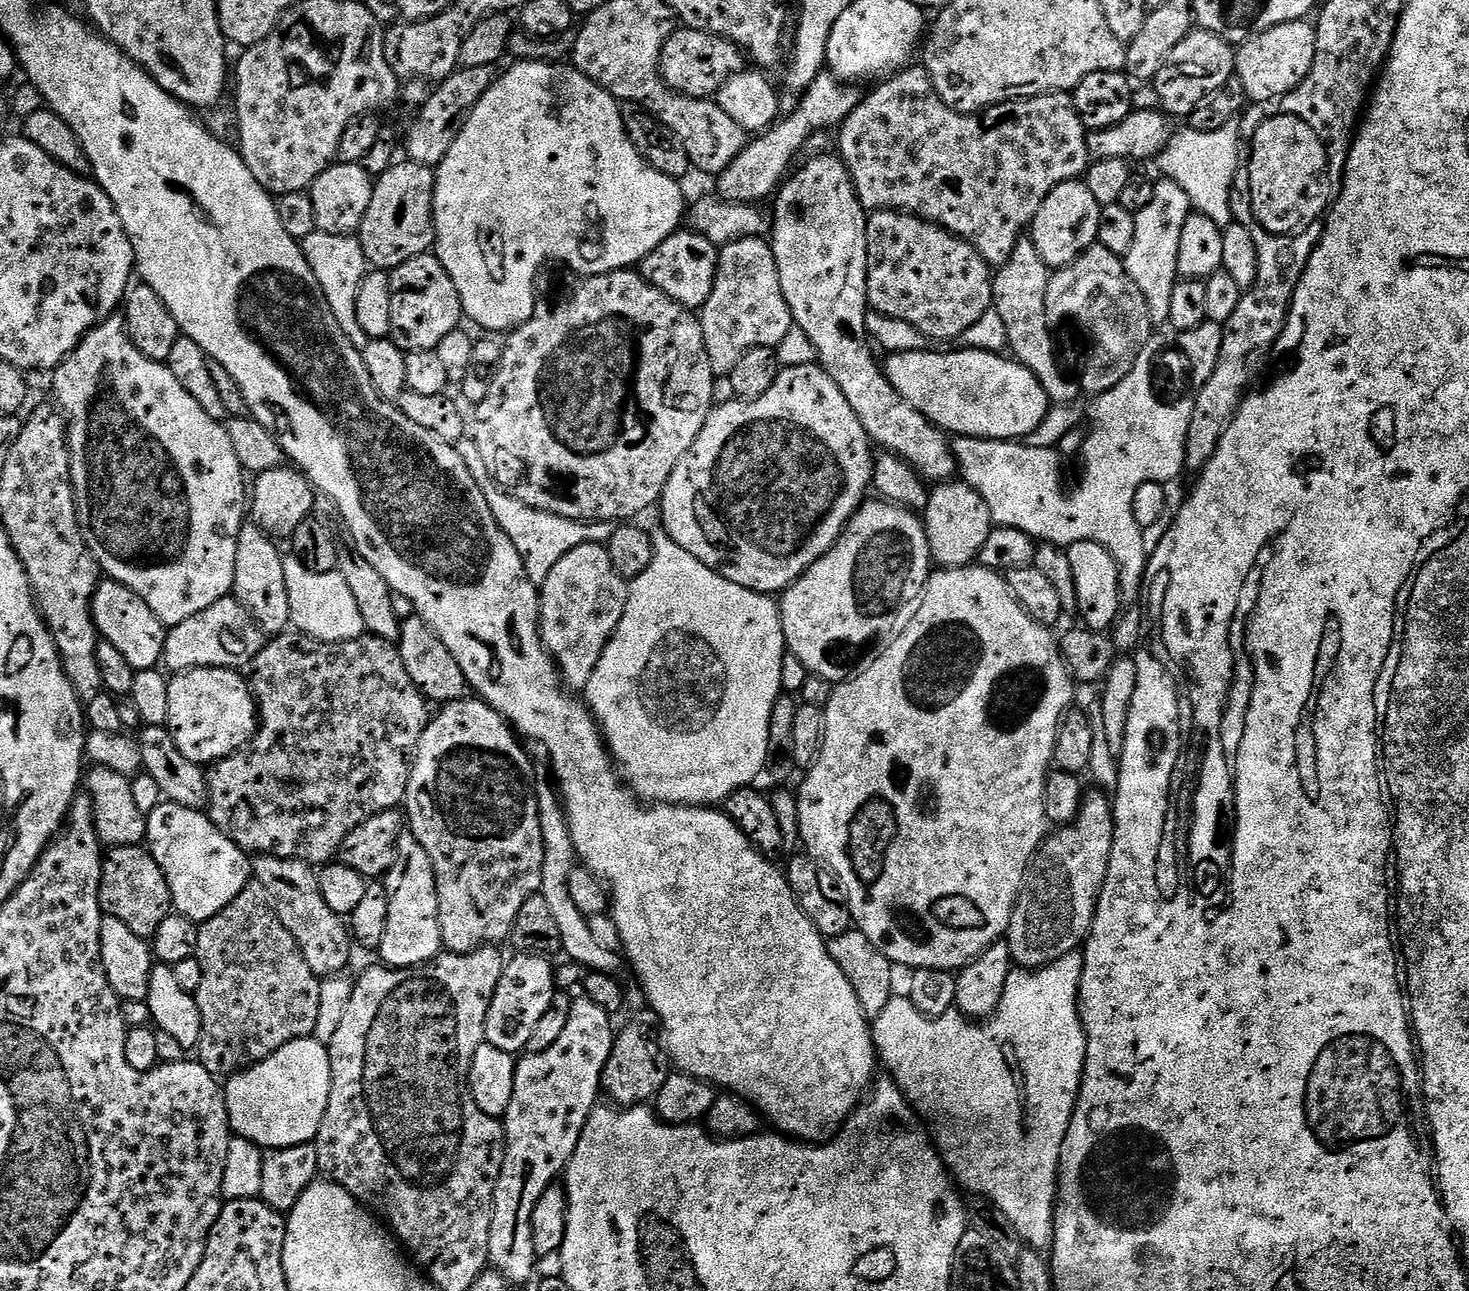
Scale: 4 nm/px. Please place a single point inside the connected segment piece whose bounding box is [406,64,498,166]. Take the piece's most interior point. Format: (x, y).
(440, 120)

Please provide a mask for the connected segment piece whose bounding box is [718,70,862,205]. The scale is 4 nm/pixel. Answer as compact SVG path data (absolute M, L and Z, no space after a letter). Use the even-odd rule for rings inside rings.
M831 71L821 72L799 97L797 109L779 119L759 138L748 143L742 150L742 154L738 154L738 158L734 158L734 162L730 162L730 166L726 166L726 170L720 173L719 199L729 200L735 204L755 205L759 205L760 200L766 199L768 195L769 199L784 183L793 167L792 159L800 151L805 151L813 133L835 129L843 124L847 116L860 105L862 92L856 88L859 87L839 80L837 76L832 75Z

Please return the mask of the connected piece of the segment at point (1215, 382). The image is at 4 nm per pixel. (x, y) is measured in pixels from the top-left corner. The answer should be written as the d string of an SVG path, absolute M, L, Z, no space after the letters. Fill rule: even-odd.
M1259 226L1252 228L1254 246L1258 250L1258 274L1252 287L1241 295L1234 314L1230 314L1224 323L1222 354L1218 354L1218 366L1214 366L1210 382L1199 385L1197 392L1200 393L1194 396L1185 444L1189 469L1199 470L1207 466L1228 421L1236 415L1246 393L1253 387L1251 384L1259 378L1268 360L1268 351L1277 347L1284 323L1288 320L1294 290L1306 270L1310 254L1320 240L1320 234L1321 229L1316 226L1302 227L1291 235L1276 235Z

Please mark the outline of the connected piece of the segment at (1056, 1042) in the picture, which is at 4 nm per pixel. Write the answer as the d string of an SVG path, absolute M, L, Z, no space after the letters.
M1080 950L1050 962L1045 968L1013 967L1010 978L1006 978L1006 990L1002 994L1002 1002L998 1006L998 1010L983 1022L977 1022L959 1010L953 1010L941 1016L923 1016L914 1006L914 1002L904 994L893 995L892 1000L886 1002L882 1014L878 1014L871 1021L872 1040L876 1043L876 1051L883 1067L884 1064L888 1067L887 1075L896 1081L904 1095L908 1097L912 1107L923 1117L927 1127L934 1133L934 1143L953 1181L961 1189L969 1188L974 1195L980 1196L976 1198L983 1198L988 1204L1008 1216L1025 1245L1032 1250L1048 1250L1052 1246L1056 1229L1056 1198L1062 1142L1068 1133L1068 1127L1072 1121L1072 1111L1076 1108L1076 1099L1080 1093L1080 1084L1084 1080L1088 1039L1080 1021L1080 1005L1078 1003L1083 969L1084 954Z

